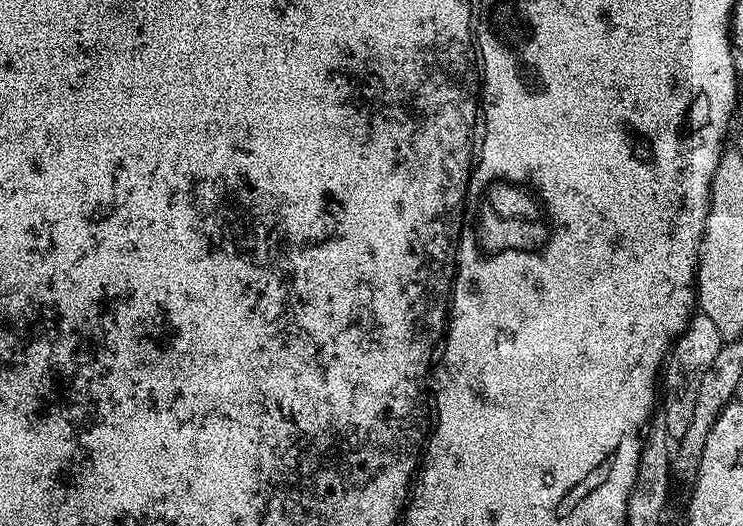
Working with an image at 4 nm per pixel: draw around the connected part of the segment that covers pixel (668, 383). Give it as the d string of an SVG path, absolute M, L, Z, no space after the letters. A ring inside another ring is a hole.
M703 314L693 315L686 330L671 345L670 351L662 365L662 408L664 404L664 421L662 427L668 433L669 441L675 442L686 434L686 429L694 415L694 401L698 398L698 386L702 383L702 374L710 370L718 350L724 348L726 341L718 334L714 322Z

